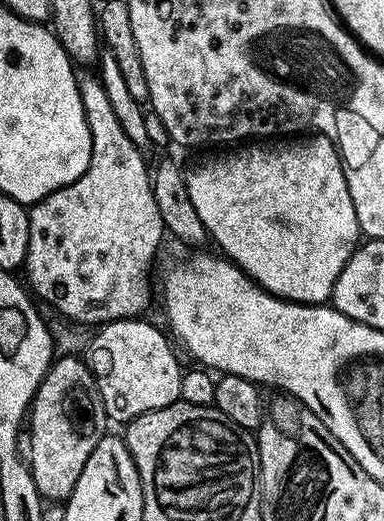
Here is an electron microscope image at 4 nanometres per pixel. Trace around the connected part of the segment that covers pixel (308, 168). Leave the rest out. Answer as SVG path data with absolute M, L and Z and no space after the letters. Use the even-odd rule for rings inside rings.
M309 135L304 139L293 139L290 145L269 145L273 143L245 143L240 147L233 147L230 153L222 157L209 157L202 165L197 165L186 172L187 191L191 191L191 203L195 203L195 211L199 211L199 219L203 219L206 234L218 245L216 248L234 265L247 274L261 289L266 289L271 295L282 297L285 301L294 301L300 305L324 305L333 296L335 279L343 271L343 267L351 259L359 244L359 230L355 207L351 203L351 195L345 178L345 167L341 163L341 155L337 146L329 137Z

